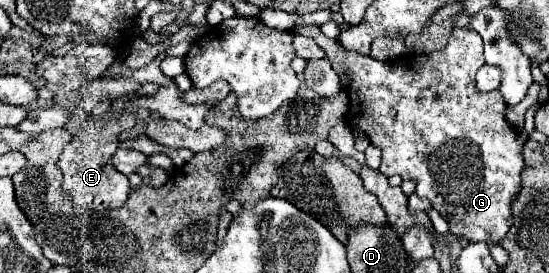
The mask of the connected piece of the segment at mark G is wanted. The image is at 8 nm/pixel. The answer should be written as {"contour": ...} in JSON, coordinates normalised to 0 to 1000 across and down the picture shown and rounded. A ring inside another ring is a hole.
{"contour":[[[579,92],[536,99],[554,136],[572,143],[590,187],[619,282],[630,282],[627,326],[638,363],[634,436],[652,429],[652,473],[663,480],[678,531],[696,546],[692,626],[703,648],[729,641],[758,663],[758,714],[776,722],[787,758],[820,817],[820,853],[852,883],[911,890],[933,824],[933,729],[947,700],[947,634],[954,612],[951,531],[936,465],[918,429],[918,355],[911,333],[878,341],[863,311],[867,260],[882,238],[878,143],[863,106],[827,106],[809,179],[780,201],[747,201],[710,231],[692,231],[674,201],[634,187],[619,150],[597,143]]]}

